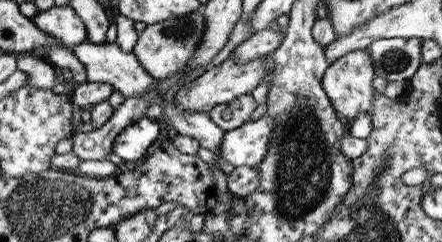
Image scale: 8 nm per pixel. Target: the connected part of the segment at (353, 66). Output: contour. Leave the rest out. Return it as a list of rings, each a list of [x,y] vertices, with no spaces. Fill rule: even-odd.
[[[366,49],[350,51],[345,53],[338,60],[334,60],[325,70],[321,77],[322,91],[328,96],[331,106],[337,115],[347,123],[356,119],[358,115],[369,110],[375,95],[372,88],[372,78],[374,78],[371,59]]]

